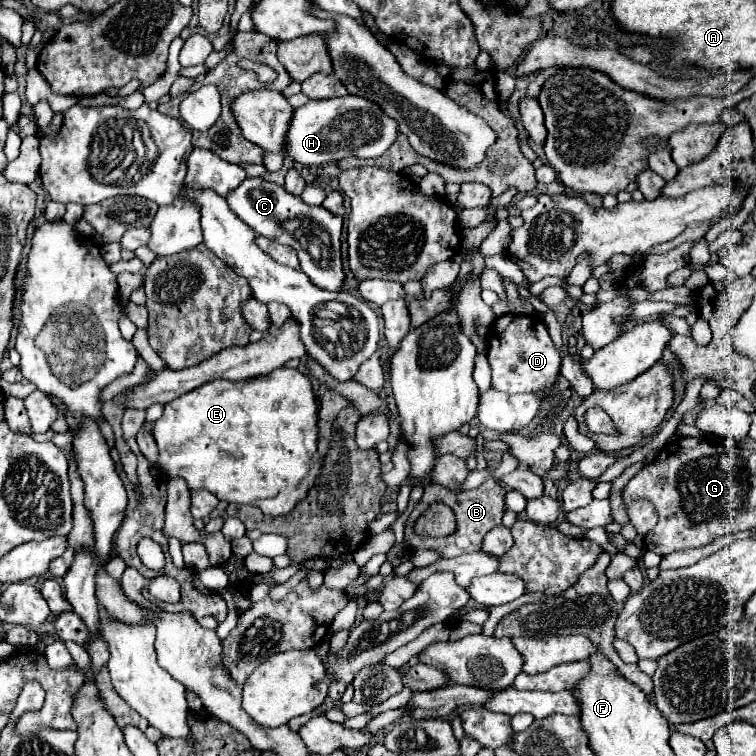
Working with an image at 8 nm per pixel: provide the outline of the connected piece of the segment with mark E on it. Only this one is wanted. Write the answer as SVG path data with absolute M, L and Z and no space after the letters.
M288 367L274 369L252 381L210 381L178 397L164 407L164 415L154 425L154 439L160 451L158 463L162 475L182 477L188 489L208 489L220 501L258 507L268 517L288 515L304 501L316 477L322 473L324 461L318 453L318 403L312 383L306 375Z

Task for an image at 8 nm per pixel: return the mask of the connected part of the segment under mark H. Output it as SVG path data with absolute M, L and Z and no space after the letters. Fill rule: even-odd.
M348 95L348 97L336 97L328 101L308 101L306 105L302 105L292 113L290 127L284 135L282 151L284 151L284 157L300 165L322 165L322 163L346 159L350 155L368 159L368 157L380 157L388 149L388 145L396 141L396 133L398 133L396 121L392 121L390 117L384 117L384 113L380 113L380 109L372 105L372 101L364 101L364 97Z

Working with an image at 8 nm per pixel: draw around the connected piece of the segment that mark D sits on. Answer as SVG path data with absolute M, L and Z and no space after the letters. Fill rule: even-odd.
M504 315L488 331L488 363L492 369L492 389L516 395L516 393L540 393L552 389L560 373L562 357L552 343L542 319L528 315Z

